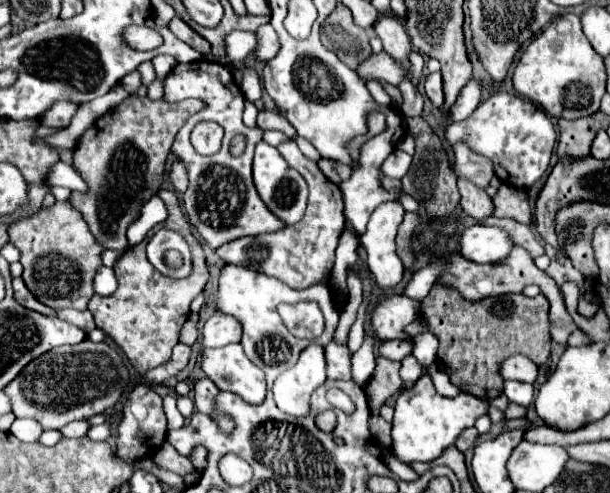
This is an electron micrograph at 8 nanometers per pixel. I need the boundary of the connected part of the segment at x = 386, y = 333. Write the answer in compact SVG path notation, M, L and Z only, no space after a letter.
M379 296L375 312L371 314L371 330L379 340L403 340L409 338L407 334L403 334L403 328L407 324L411 324L419 314L419 302L411 300L407 296Z

